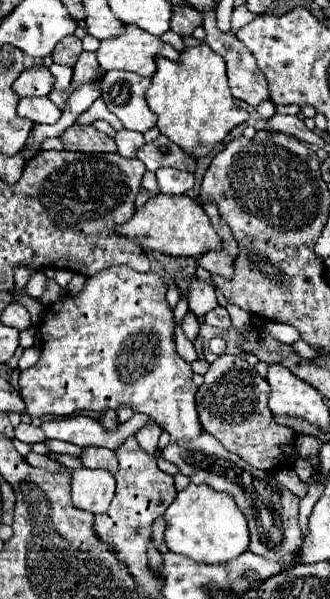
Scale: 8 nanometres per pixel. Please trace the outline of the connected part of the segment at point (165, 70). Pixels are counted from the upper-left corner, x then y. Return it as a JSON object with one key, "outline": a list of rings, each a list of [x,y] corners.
{"outline":[[[208,44],[192,46],[182,52],[182,62],[168,62],[166,58],[156,60],[156,74],[146,90],[146,102],[158,116],[158,130],[184,152],[194,158],[208,156],[236,126],[244,124],[250,116],[232,98],[224,58],[214,54]]]}

